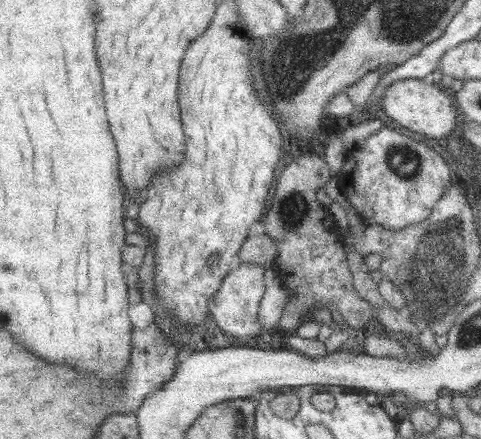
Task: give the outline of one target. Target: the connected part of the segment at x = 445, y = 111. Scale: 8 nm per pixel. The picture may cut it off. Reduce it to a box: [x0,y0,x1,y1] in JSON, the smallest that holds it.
[380,79,455,140]

